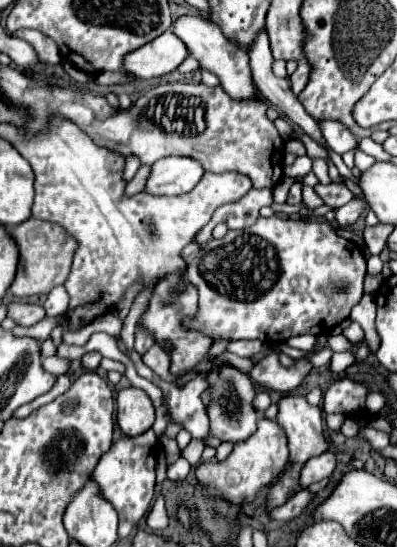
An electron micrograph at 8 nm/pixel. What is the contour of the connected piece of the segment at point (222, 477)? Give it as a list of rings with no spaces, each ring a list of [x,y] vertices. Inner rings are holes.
[[[262,417],[262,419],[258,419],[258,431],[250,439],[234,443],[234,451],[230,453],[230,457],[226,461],[200,463],[196,469],[196,477],[198,477],[200,485],[204,485],[202,493],[208,499],[210,497],[224,497],[230,503],[242,505],[242,503],[254,501],[254,495],[260,489],[270,487],[276,481],[276,477],[280,477],[286,463],[288,463],[286,433],[280,429],[280,425],[276,421]]]

